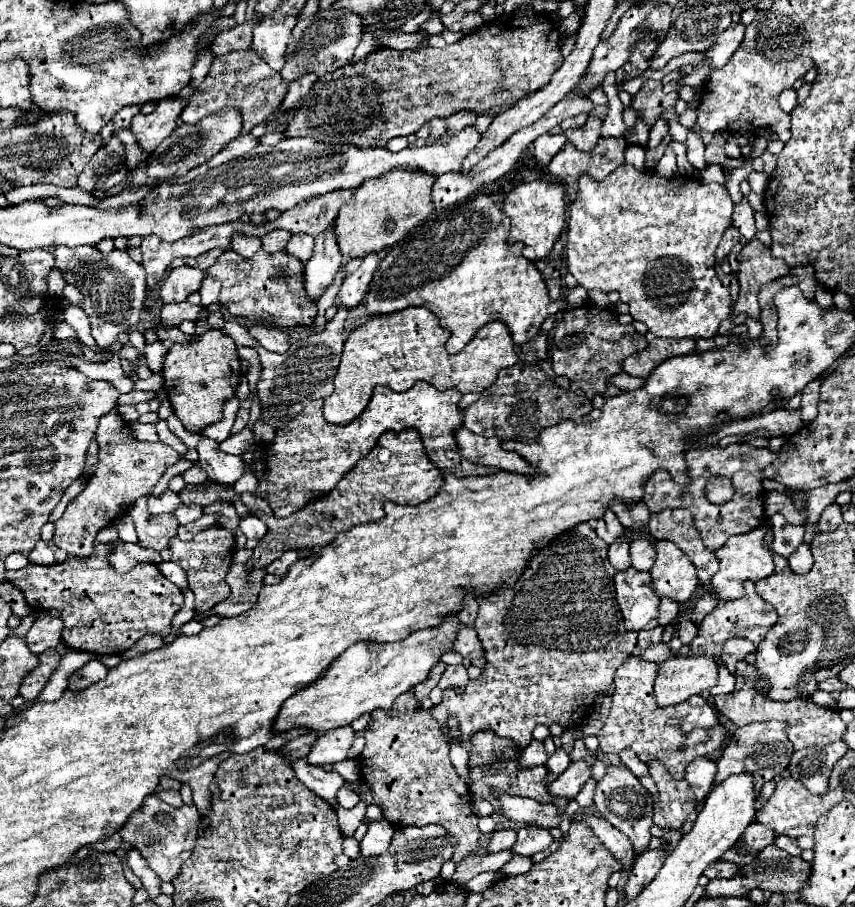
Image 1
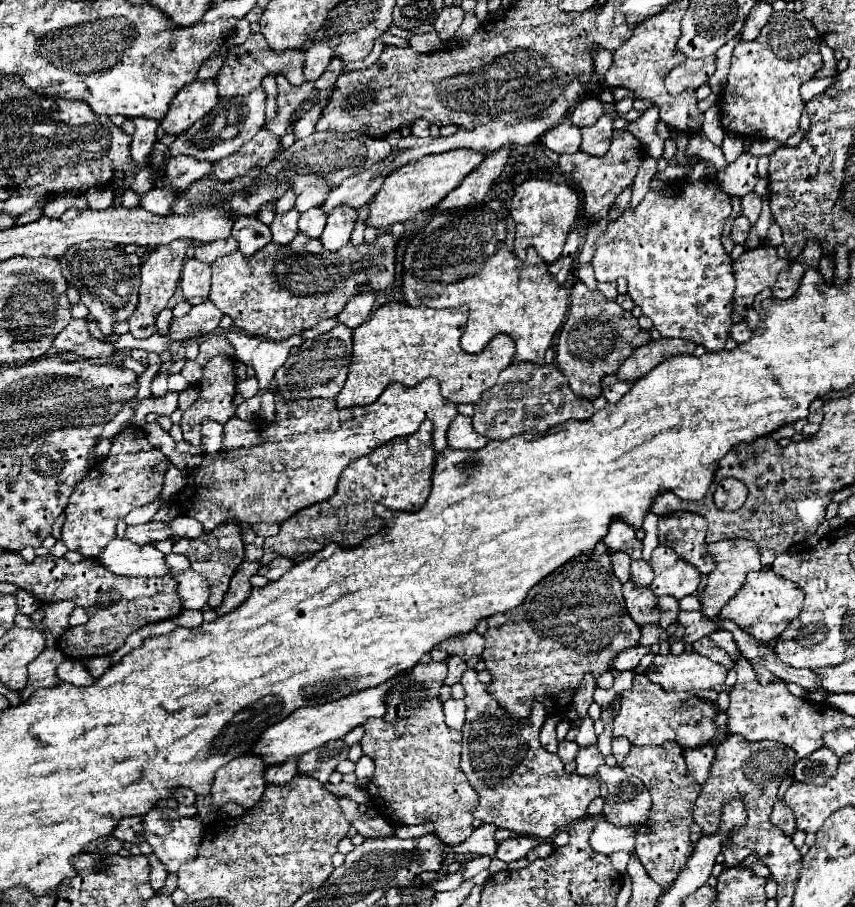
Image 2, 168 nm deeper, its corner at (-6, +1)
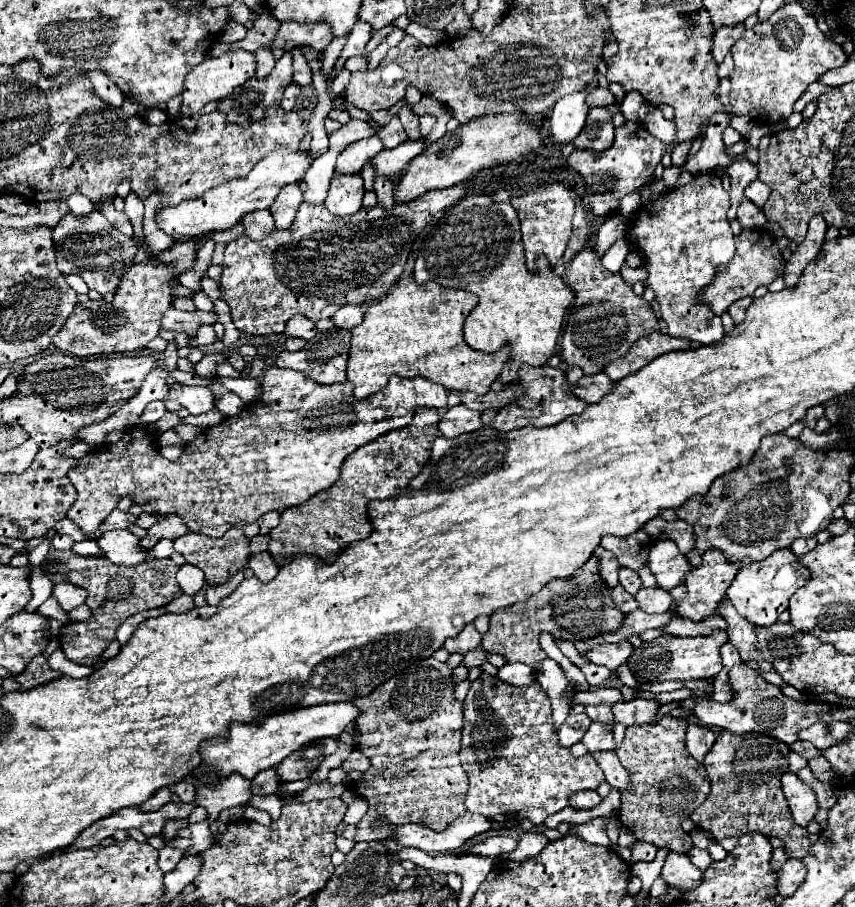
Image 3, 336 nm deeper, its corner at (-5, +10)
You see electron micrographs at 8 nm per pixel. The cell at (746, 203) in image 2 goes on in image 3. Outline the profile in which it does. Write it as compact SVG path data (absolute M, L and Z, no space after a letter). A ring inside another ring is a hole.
M756 179L756 181L752 181L752 183L746 187L744 195L746 195L752 203L756 203L758 207L762 207L762 205L766 203L768 195L770 195L770 187L768 187L766 183L762 183L762 181Z

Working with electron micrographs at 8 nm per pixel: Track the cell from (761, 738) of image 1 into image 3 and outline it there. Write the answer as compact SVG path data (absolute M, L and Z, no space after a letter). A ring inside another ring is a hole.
M720 731L714 747L704 757L704 767L712 789L708 799L690 815L694 825L712 833L712 837L726 851L734 849L740 835L756 831L766 836L780 837L786 843L790 857L804 857L810 849L808 831L794 823L780 787L780 777L788 771L788 753L788 745L762 733L736 735L730 731Z

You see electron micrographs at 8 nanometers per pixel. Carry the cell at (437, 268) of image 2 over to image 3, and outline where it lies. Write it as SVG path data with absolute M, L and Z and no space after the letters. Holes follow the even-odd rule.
M488 195L466 197L440 213L440 217L432 223L430 249L422 249L422 253L416 259L414 279L420 285L430 279L436 279L444 287L466 289L478 295L480 303L476 305L476 309L468 315L464 323L464 339L472 349L482 351L482 353L494 353L506 343L510 345L512 351L498 379L500 385L514 383L518 379L518 369L522 367L522 363L528 363L532 367L542 367L548 363L548 359L556 351L564 313L574 297L572 289L564 285L562 277L554 275L548 261L540 263L538 275L532 275L526 269L524 247L522 247L522 237L520 237L520 221L518 221L514 207L510 203L496 203Z

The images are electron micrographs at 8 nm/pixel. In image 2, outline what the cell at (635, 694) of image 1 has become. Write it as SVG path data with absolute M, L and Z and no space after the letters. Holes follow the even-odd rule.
M637 674L633 680L633 688L625 690L623 694L625 694L625 698L621 698L619 714L613 720L613 738L625 736L635 746L659 746L667 740L673 740L673 742L679 742L679 746L683 750L693 750L693 748L711 744L719 732L719 726L715 724L715 718L719 714L718 706L709 699L703 700L688 692L669 694L669 692L661 690L661 686L653 684L645 674Z

